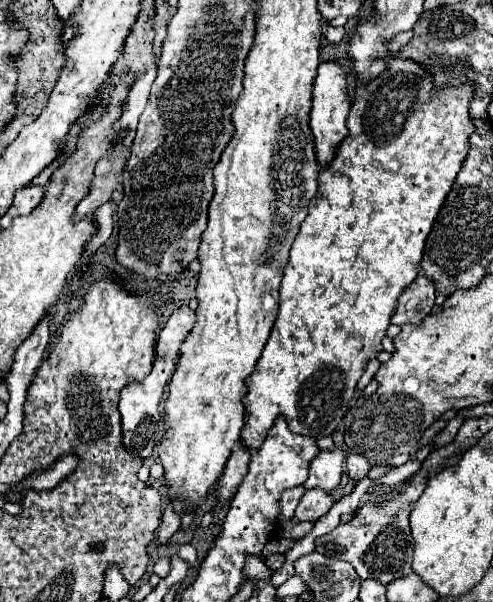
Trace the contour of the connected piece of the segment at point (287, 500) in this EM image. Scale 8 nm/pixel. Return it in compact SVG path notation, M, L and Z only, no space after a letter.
M293 487L281 495L281 517L283 517L283 521L293 517L293 511L299 505L299 499L303 497L303 493L305 493L303 487Z

